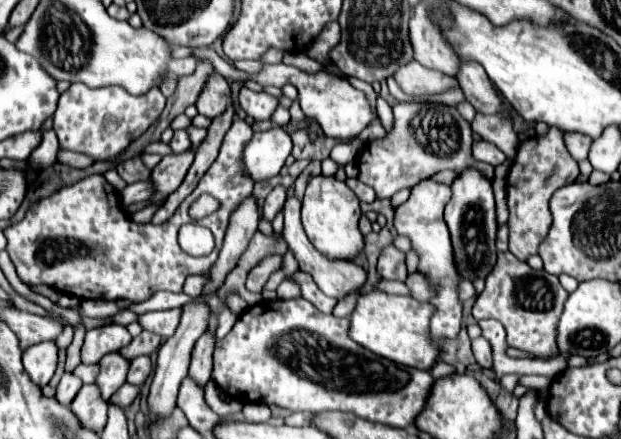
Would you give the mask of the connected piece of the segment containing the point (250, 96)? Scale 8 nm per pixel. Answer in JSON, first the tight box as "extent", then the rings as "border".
{"extent":[239,86,278,120],"border":[[[245,86],[239,90],[239,106],[253,120],[271,120],[277,105],[278,99],[267,92],[253,92]]]}

